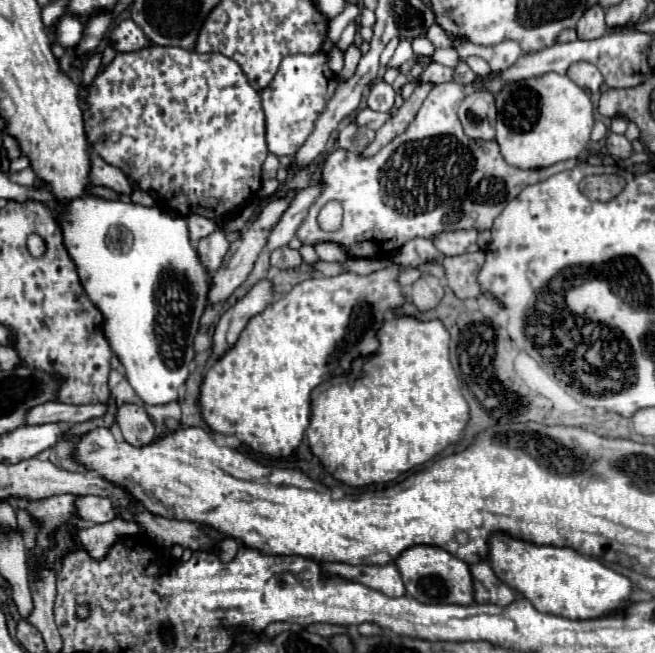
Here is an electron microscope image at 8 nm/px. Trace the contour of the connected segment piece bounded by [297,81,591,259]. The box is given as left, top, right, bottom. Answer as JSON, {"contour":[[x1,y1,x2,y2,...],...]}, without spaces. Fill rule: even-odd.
{"contour":[[455,81,441,83,431,89,417,117,413,119,413,123,373,157,363,157,357,153,349,153,345,149,335,149,333,153,329,153,323,163,321,179,319,179,323,187,321,197,317,197,317,201,309,207,305,221,297,229,299,241,311,247,319,243,335,243,343,247,349,257,355,257,355,259,389,259,407,241,415,237,433,239,437,233,461,231,461,229,485,231,485,229,491,229,495,217,505,209,509,201,513,201,513,197,521,193,521,189,525,189,527,185,545,181,547,177,555,173,571,169,579,161,587,161,591,155,585,149,579,157,561,161,545,169,523,171,519,167,513,167,505,163,505,159,501,157,497,141,475,141,463,133,463,127,457,117,457,107,461,105,463,97,465,97,465,91,461,89,461,83,455,83],[327,201,339,201,343,205,343,225,335,233,325,233,317,225,317,215]]}

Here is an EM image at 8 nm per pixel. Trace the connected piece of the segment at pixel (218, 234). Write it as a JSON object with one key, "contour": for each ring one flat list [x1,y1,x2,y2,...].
{"contour":[[215,231,209,237,203,237,195,249,197,249,199,261,205,267,205,271,215,273,225,257,225,253,229,251,229,241,225,239,223,231]]}

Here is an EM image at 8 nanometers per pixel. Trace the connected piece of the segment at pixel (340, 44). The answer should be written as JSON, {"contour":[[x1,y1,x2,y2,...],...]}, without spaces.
{"contour":[[349,23,347,27,345,27,345,31,341,33,341,37,339,37,339,41,335,41,337,43,337,49,341,49,343,53,349,49,349,45,353,43,353,39,355,39,355,33,357,33,357,25,355,23]]}

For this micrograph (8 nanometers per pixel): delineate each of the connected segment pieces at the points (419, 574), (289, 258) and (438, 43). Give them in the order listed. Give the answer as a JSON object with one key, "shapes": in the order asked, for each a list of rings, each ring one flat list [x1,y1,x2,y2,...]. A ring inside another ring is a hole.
{"shapes":[[[431,545,411,547,397,557,395,565,401,571,407,593,421,603,453,603,453,605,475,603,475,589,469,565,441,547,431,547]],[[281,247,271,253,271,265,277,269,295,269,301,263,303,263,303,259,301,259,299,251,293,251,289,247]],[[431,25,427,31,427,37,435,47,451,47,451,37,439,25]]]}

